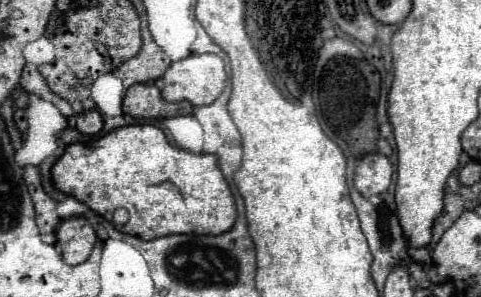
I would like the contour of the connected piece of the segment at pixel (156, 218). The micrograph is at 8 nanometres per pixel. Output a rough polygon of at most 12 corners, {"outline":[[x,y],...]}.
{"outline":[[154,125],[72,143],[52,175],[144,241],[238,215],[212,153]]}

